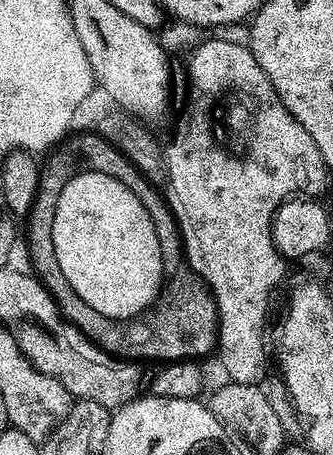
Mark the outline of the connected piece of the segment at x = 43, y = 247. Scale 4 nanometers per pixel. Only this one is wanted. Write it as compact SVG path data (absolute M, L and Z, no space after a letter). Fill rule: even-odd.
M90 130L90 132L81 132L78 136L72 136L62 140L48 153L47 159L49 161L41 168L41 181L37 187L37 197L33 203L33 209L29 211L27 217L29 225L25 228L25 244L29 247L29 260L33 263L32 275L36 276L41 285L51 294L51 298L61 311L62 320L78 328L89 341L95 346L99 346L104 352L108 352L110 356L134 362L146 362L145 360L172 362L175 360L193 360L201 358L197 356L205 356L208 352L212 353L217 346L217 303L214 302L213 294L209 291L205 279L186 261L185 243L181 240L181 227L177 225L177 219L174 218L173 211L169 209L168 199L162 193L160 196L157 193L160 191L155 185L114 144L104 140L96 131ZM81 172L119 174L123 186L127 186L127 190L131 190L131 194L135 194L139 198L139 202L143 202L143 210L147 210L147 214L151 214L151 222L155 226L155 238L159 238L161 271L163 273L161 291L157 293L149 307L144 308L142 312L135 314L129 320L116 320L93 312L91 306L87 306L87 302L83 302L83 298L79 298L79 294L75 294L75 290L71 290L71 282L67 282L63 270L59 270L59 258L55 258L55 234L53 233L55 214L53 207L57 205L59 194L63 194L63 186L67 182L71 182L71 178L75 178Z

